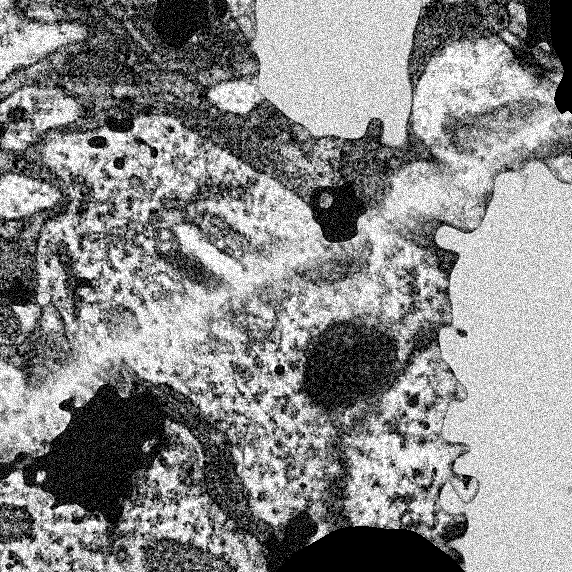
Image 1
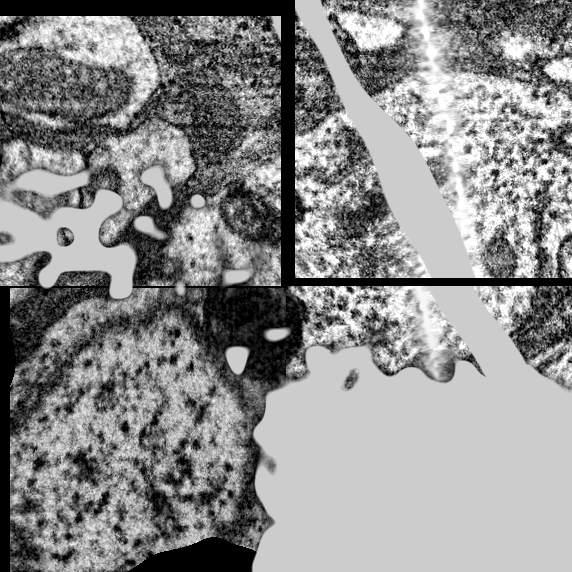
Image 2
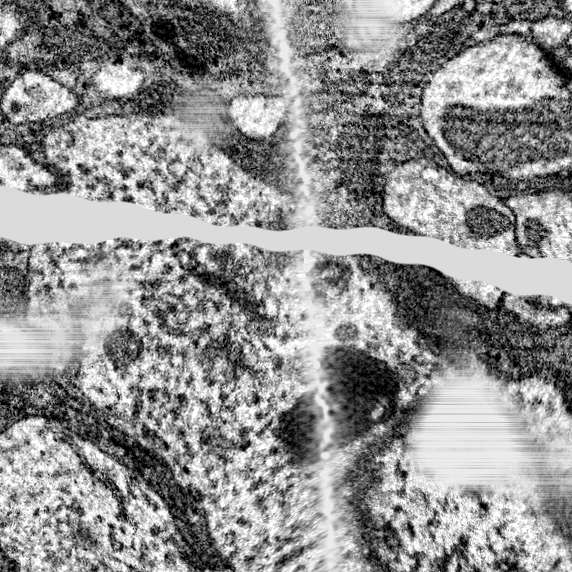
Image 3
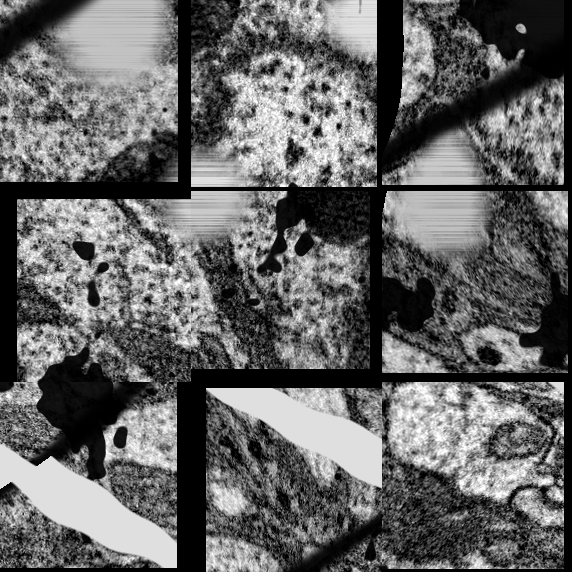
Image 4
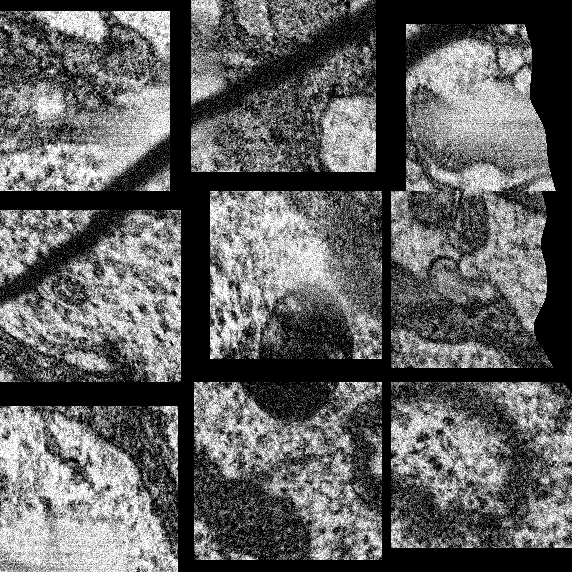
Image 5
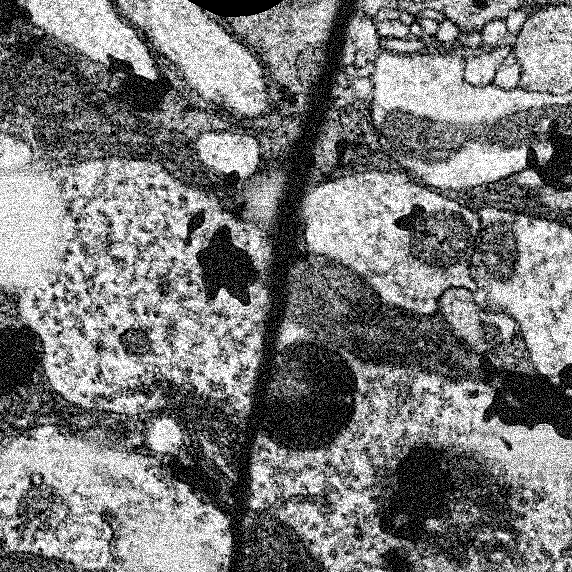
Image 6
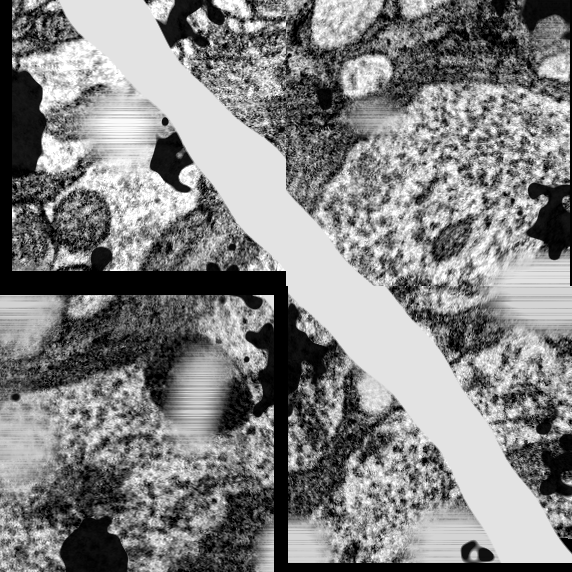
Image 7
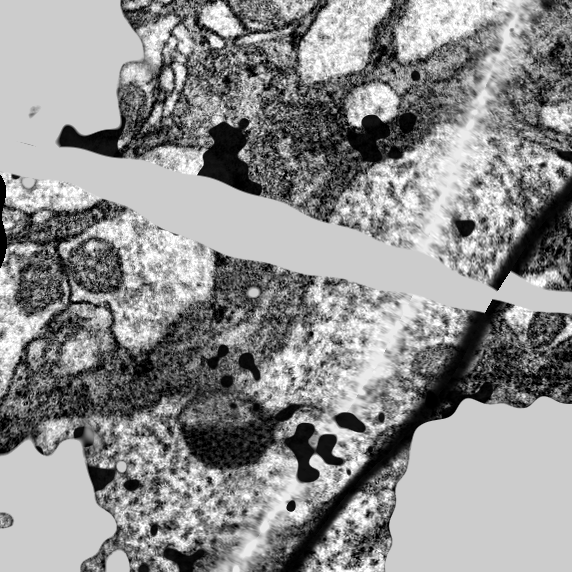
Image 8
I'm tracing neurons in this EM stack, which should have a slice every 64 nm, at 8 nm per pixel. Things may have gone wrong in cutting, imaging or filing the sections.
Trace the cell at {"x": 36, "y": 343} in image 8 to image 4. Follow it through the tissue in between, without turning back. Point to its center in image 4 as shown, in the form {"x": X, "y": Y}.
{"x": 530, "y": 501}

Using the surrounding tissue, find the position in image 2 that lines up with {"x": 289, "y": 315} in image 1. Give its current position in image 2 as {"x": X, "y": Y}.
{"x": 318, "y": 269}

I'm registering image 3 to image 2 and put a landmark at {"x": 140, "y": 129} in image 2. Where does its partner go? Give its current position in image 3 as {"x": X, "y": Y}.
{"x": 441, "y": 171}

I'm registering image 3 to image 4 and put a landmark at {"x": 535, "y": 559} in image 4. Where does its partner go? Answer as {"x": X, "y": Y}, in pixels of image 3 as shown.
{"x": 528, "y": 378}

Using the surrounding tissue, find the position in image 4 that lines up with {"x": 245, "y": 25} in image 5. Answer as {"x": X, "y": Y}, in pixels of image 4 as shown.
{"x": 359, "y": 511}

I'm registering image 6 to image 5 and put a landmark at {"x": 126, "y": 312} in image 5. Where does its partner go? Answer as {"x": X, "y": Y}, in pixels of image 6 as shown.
{"x": 180, "y": 360}

